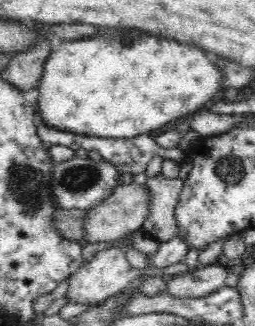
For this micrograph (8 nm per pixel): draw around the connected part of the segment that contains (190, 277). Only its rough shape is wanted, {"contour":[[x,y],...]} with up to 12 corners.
{"contour":[[198,266],[175,275],[165,293],[201,298],[225,286],[228,268]]}

